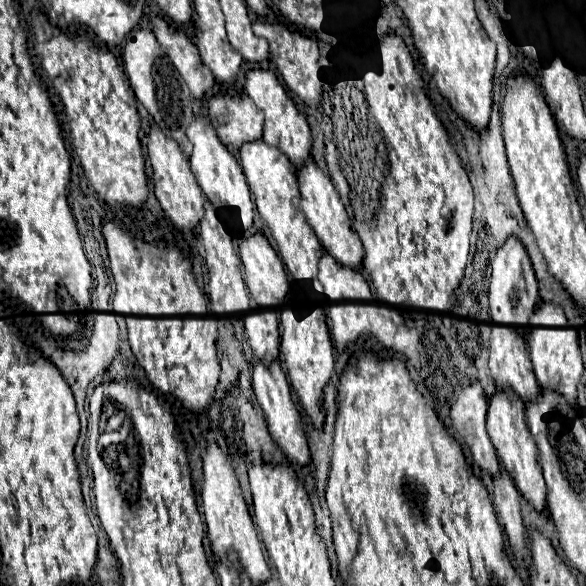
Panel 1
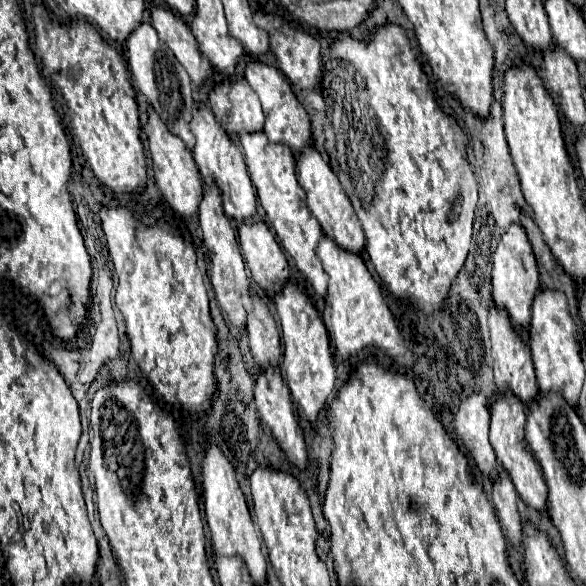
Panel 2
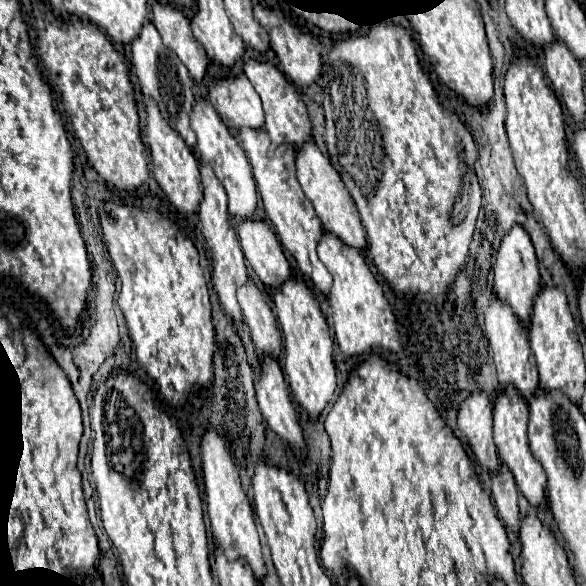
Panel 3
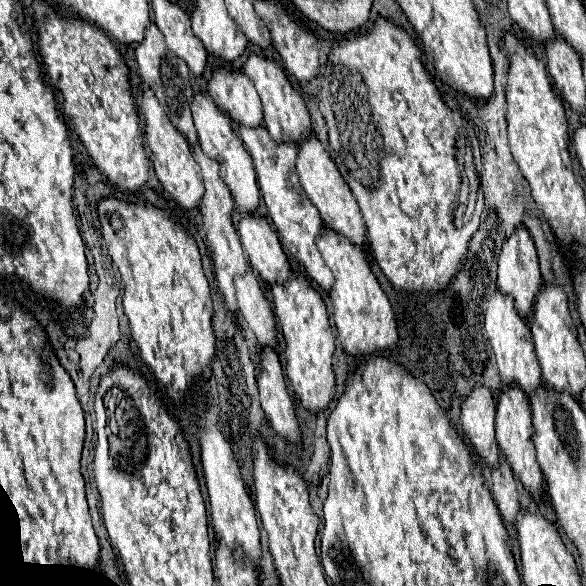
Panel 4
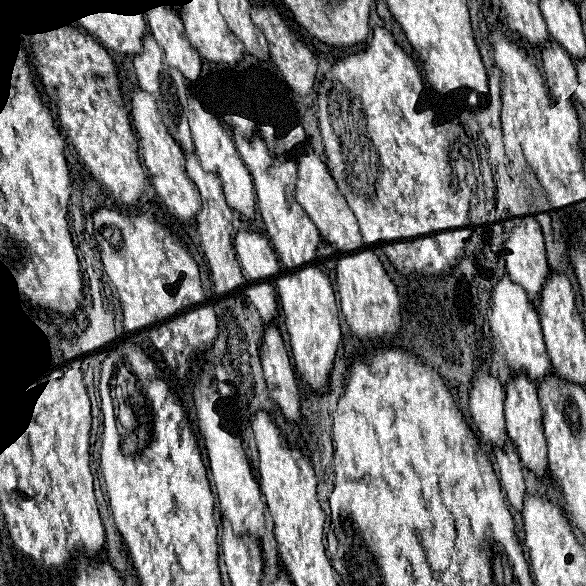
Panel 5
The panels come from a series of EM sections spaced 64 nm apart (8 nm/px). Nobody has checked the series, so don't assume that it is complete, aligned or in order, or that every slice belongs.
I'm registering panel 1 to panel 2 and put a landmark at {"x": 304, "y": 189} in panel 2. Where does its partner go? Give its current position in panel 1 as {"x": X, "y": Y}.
{"x": 304, "y": 197}

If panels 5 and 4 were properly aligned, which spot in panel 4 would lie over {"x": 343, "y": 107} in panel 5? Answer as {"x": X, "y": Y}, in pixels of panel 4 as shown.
{"x": 346, "y": 89}

